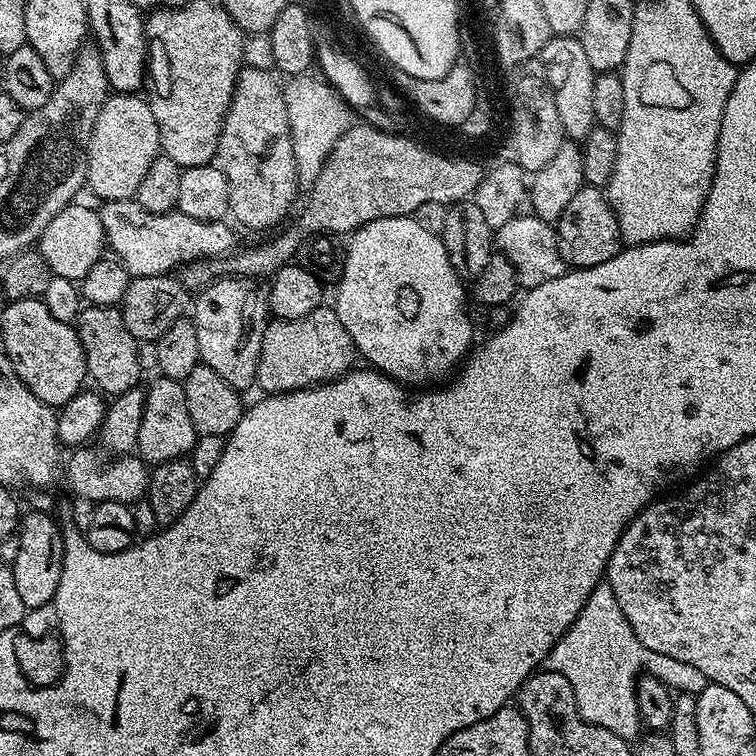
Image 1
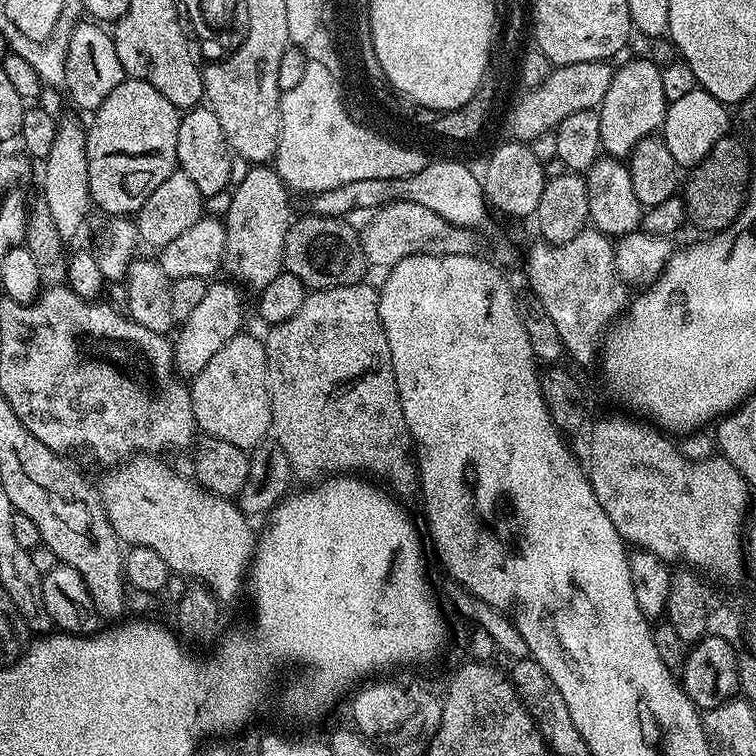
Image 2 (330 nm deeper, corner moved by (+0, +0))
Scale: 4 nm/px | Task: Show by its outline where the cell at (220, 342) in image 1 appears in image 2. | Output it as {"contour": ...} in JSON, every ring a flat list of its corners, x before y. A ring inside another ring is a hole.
{"contour":[[252,166,247,170,249,172,241,180,239,177,235,181,231,189,232,197,228,200,228,213,222,216,226,230,222,268,225,273,229,272,227,275,233,281,244,280,243,287,253,288,253,293,258,294,270,286,270,282,274,282,274,278,278,278,284,268,284,243,294,213,288,209,290,189,275,167]]}

